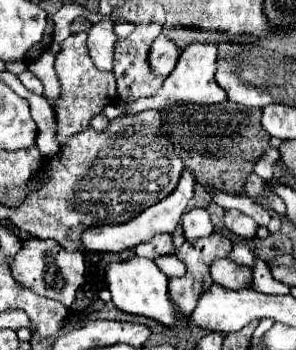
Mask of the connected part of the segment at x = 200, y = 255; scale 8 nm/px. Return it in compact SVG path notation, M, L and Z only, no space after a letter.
M215 231L215 233L211 233L211 235L207 235L207 237L201 237L201 239L189 239L189 241L185 241L179 249L175 249L177 255L183 255L183 263L185 263L185 267L187 267L187 273L185 273L183 277L171 277L171 279L169 279L169 297L171 297L171 301L179 307L179 311L181 311L183 315L191 315L191 311L193 311L195 305L197 305L199 295L201 295L205 289L209 289L209 287L213 285L211 275L209 275L209 265L211 265L211 261L213 261L213 259L219 259L219 257L227 257L231 251L233 251L233 243L231 243L231 239L229 239L225 233L221 233L221 231Z

